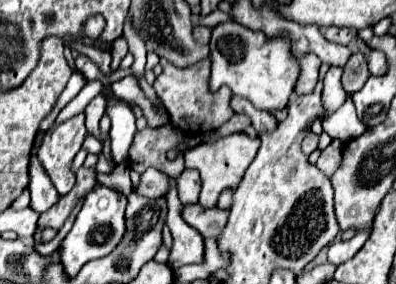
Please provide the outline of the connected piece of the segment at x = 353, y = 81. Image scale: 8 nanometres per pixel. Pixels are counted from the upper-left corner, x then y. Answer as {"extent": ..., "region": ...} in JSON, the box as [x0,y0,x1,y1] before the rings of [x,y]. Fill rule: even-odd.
{"extent":[341,49,369,97],"region":[[[355,49],[355,53],[347,61],[347,65],[343,67],[343,79],[341,79],[341,85],[343,85],[345,93],[347,93],[347,97],[357,93],[365,85],[367,79],[369,79],[367,59],[359,49]]]}

